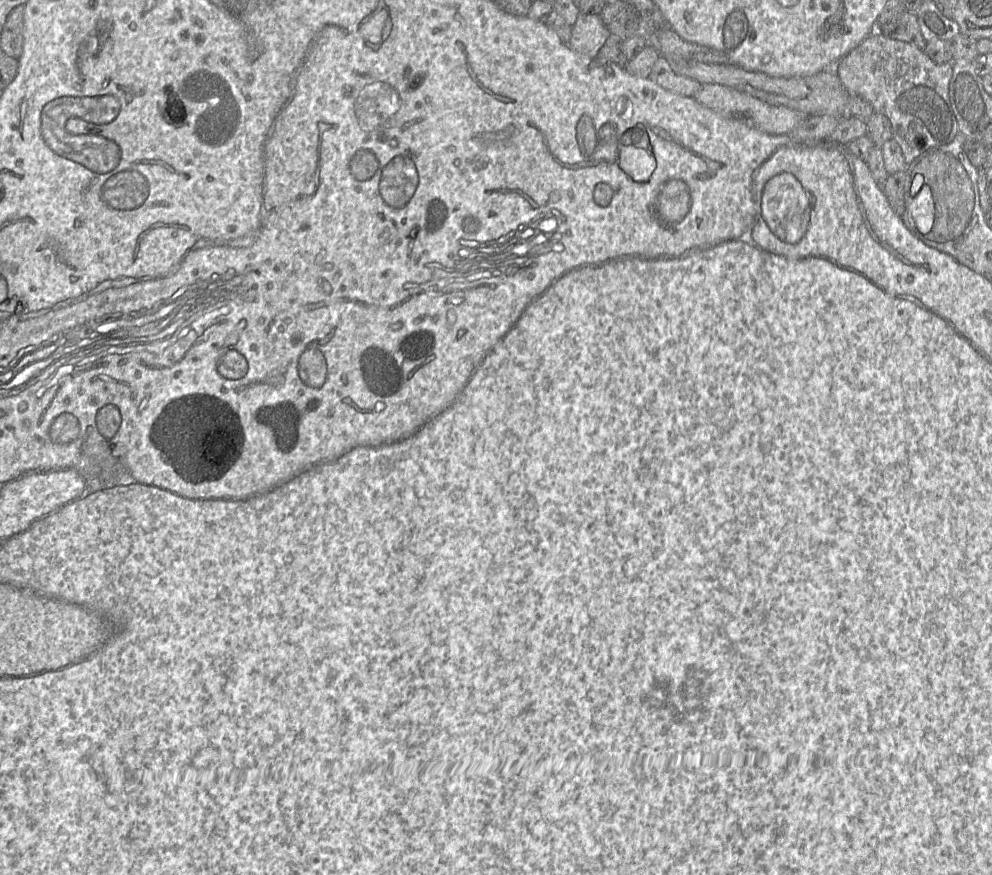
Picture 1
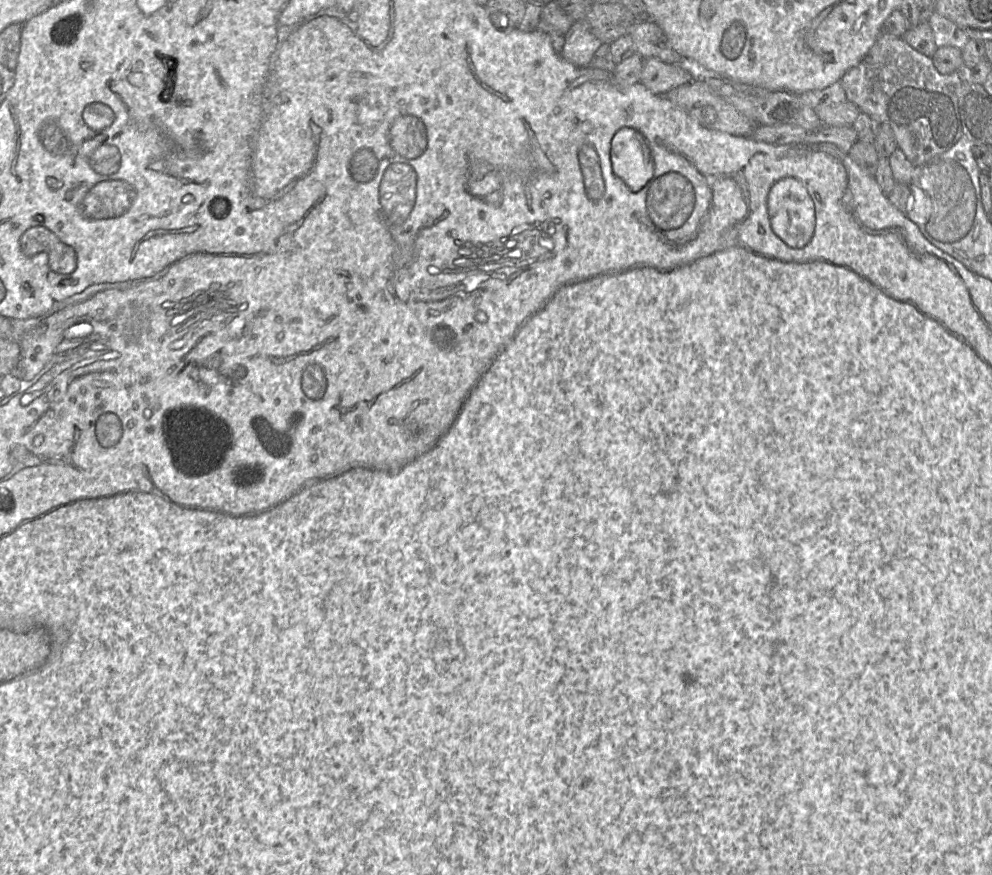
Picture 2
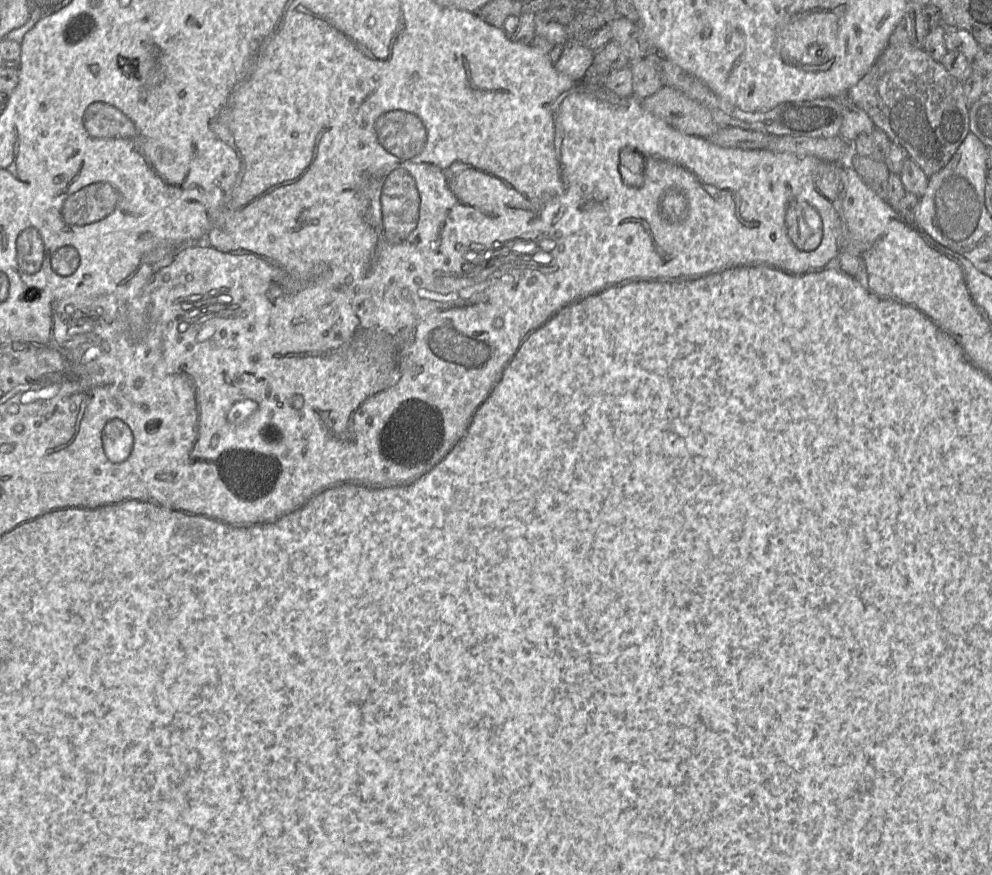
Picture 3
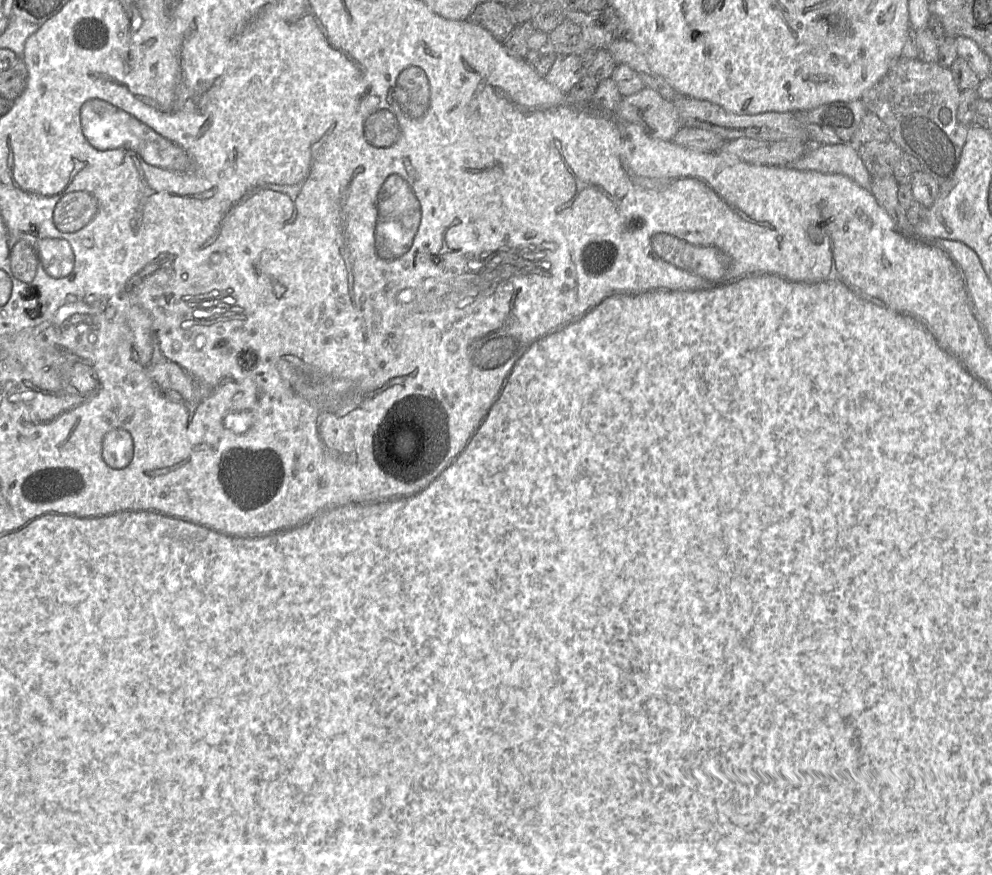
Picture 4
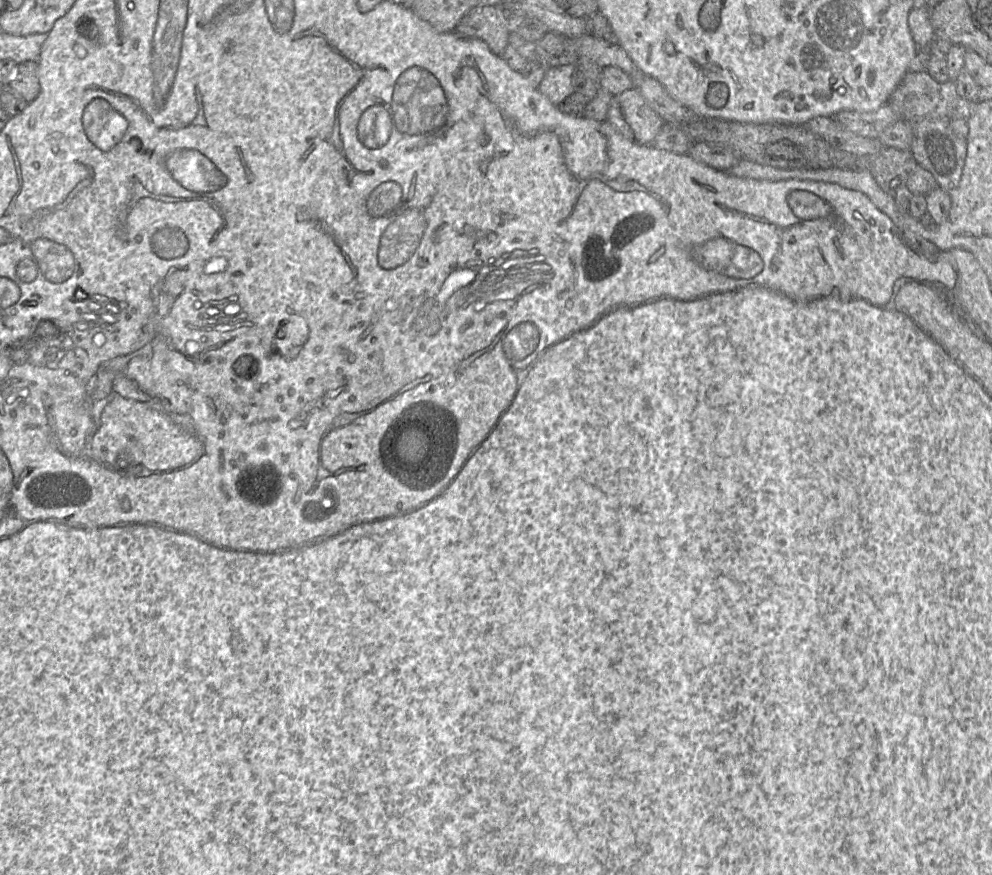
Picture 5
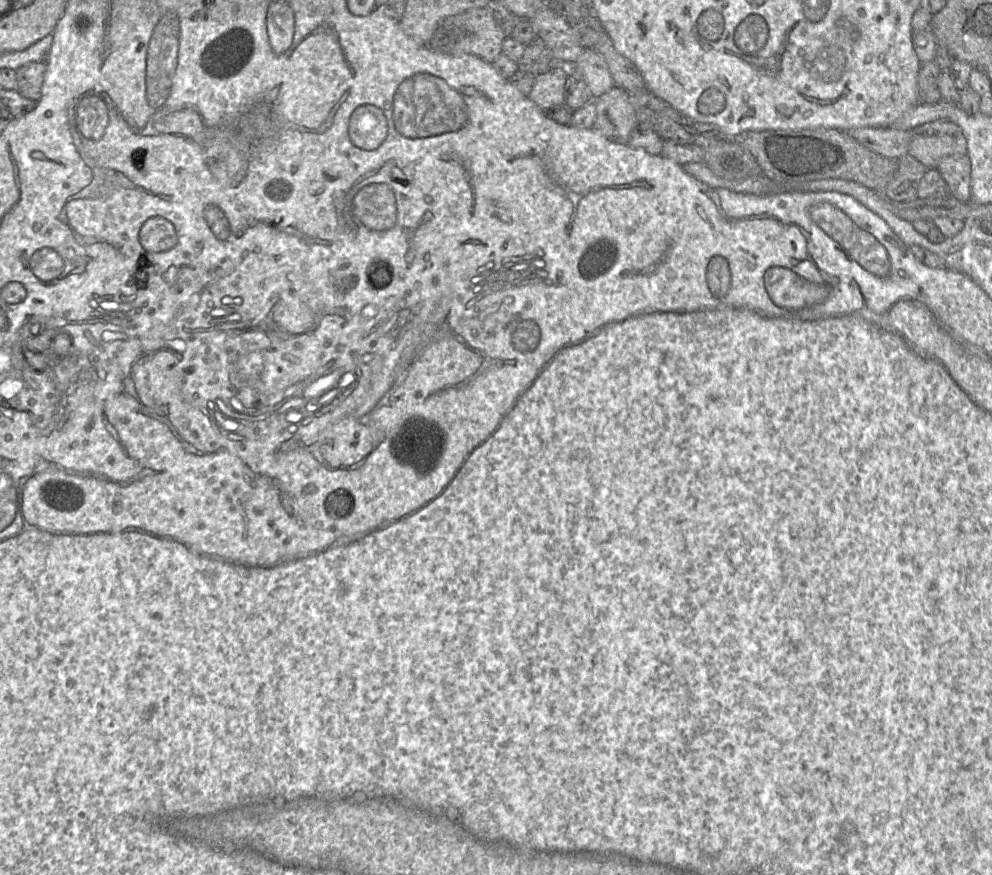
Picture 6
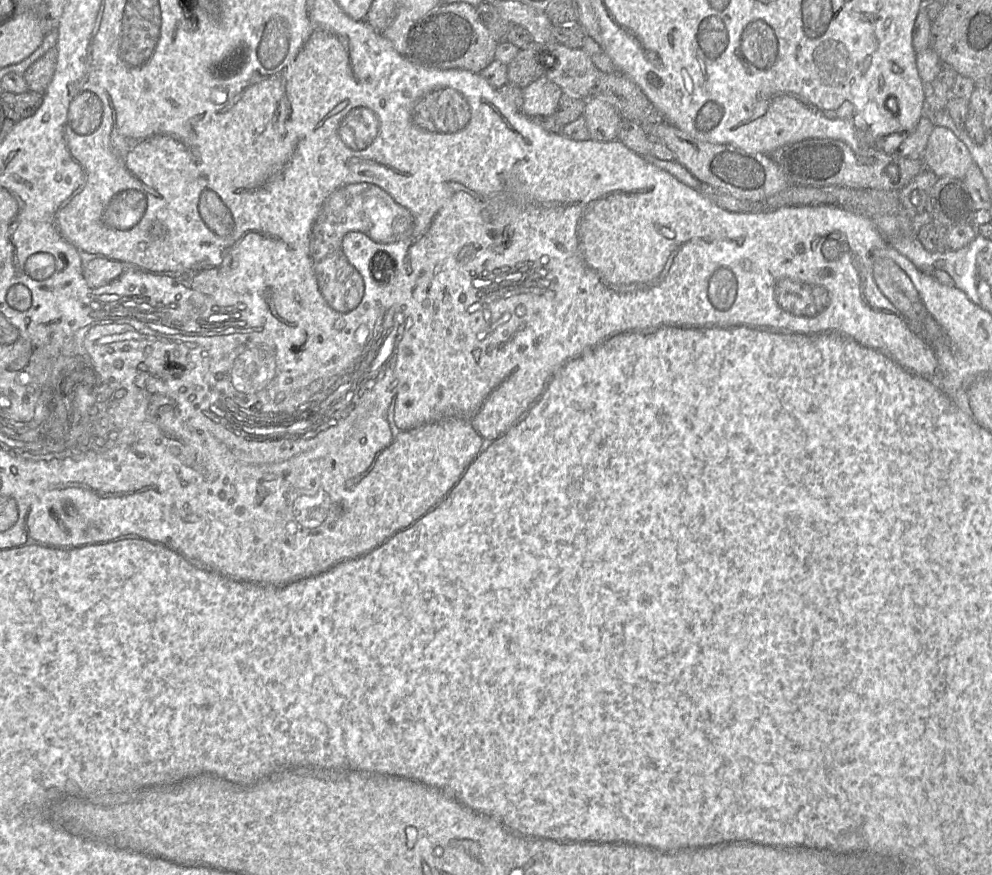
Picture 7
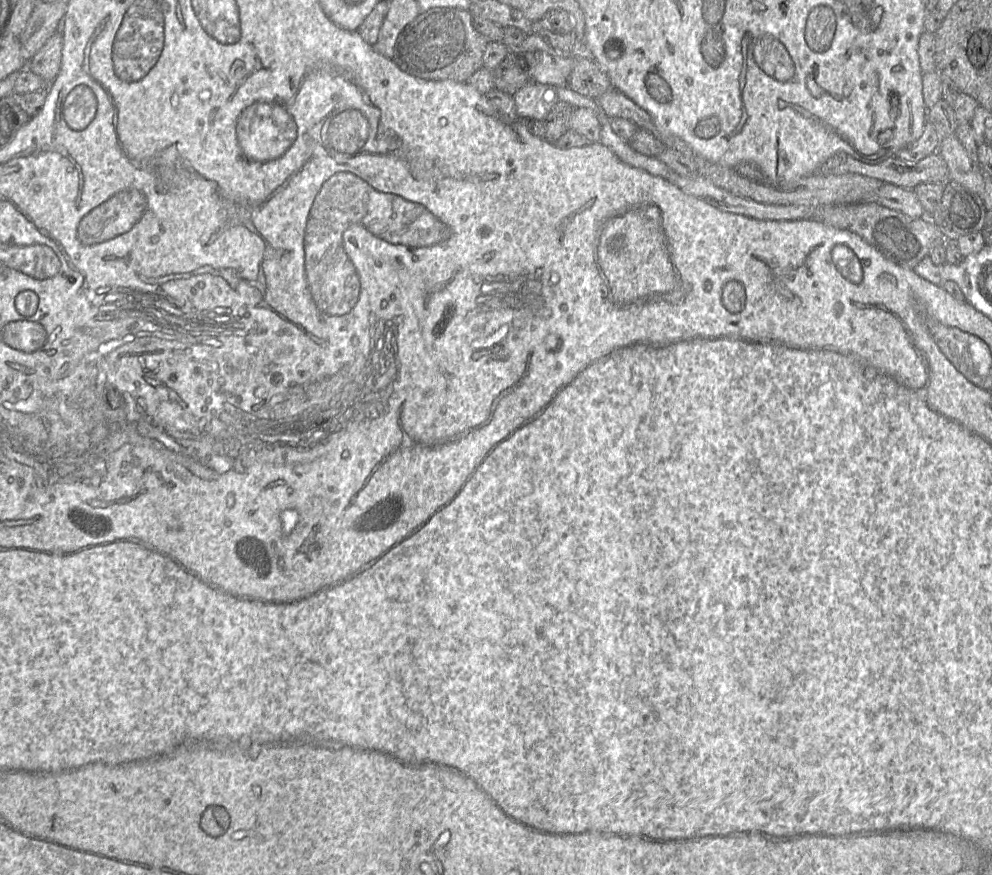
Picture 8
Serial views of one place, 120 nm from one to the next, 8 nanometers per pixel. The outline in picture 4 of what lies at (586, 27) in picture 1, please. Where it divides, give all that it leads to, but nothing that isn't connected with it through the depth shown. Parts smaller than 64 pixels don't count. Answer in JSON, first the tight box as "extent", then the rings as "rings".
{"extent":[544,55,582,94],"rings":[[[556,55],[551,69],[544,77],[551,85],[568,94],[582,79],[582,60],[578,55]]]}

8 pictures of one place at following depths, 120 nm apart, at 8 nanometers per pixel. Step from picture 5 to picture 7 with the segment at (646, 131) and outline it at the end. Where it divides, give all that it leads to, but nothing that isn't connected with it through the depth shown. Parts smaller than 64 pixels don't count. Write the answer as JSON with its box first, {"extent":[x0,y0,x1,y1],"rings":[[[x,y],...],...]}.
{"extent":[583,97,622,141],"rings":[[[599,97],[586,99],[583,112],[590,138],[596,141],[613,141],[617,139],[622,117],[607,101]]]}

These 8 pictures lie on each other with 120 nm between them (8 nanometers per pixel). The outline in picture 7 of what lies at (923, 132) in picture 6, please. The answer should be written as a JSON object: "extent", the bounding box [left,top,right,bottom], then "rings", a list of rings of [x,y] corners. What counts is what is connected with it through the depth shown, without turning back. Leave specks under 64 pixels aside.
{"extent":[922,126,974,180],"rings":[[[934,126],[922,156],[925,168],[938,178],[963,180],[974,163],[966,145],[948,128]]]}

